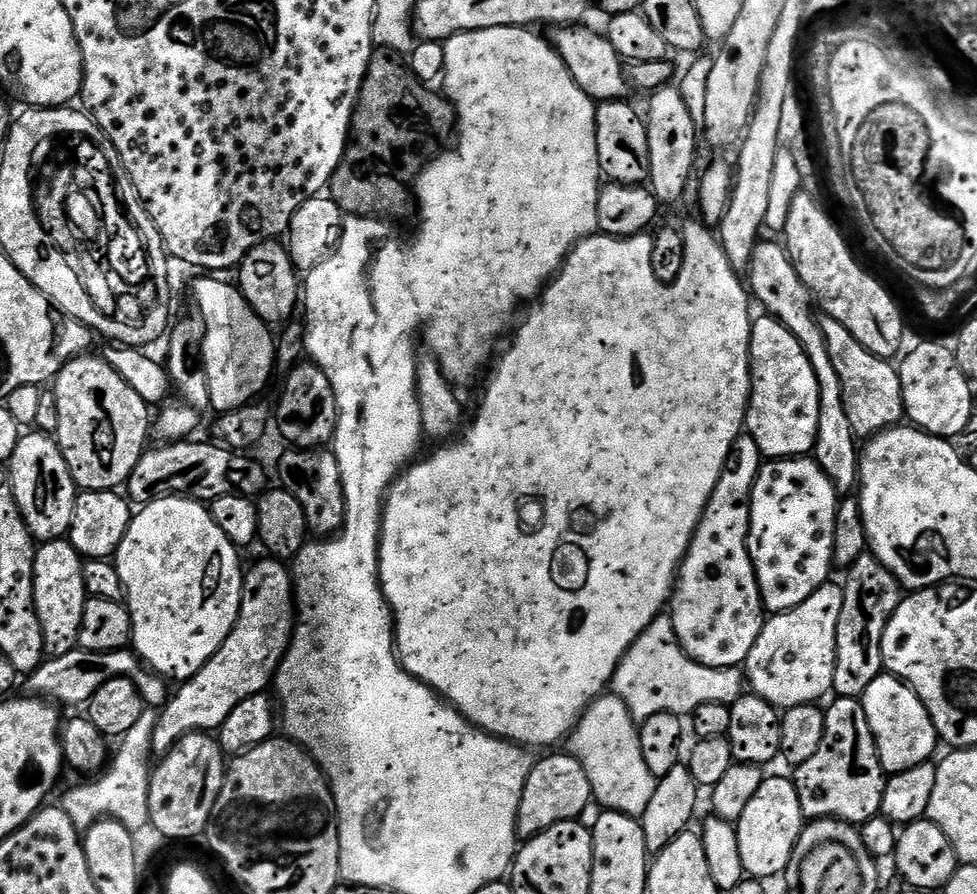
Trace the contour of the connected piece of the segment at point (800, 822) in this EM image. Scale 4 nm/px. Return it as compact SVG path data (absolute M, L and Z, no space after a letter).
M769 775L758 786L758 794L746 806L740 820L735 821L738 850L742 850L742 866L752 878L765 878L787 873L794 846L804 829L806 817L798 802L798 790L791 779Z

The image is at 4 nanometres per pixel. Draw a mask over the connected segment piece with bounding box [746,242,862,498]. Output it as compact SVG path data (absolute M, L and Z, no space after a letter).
M780 242L757 244L752 262L746 269L746 280L755 303L757 300L764 304L763 311L782 322L782 326L786 326L786 330L790 330L790 334L794 334L794 338L802 342L802 350L806 350L806 358L810 358L810 366L814 366L814 378L818 382L818 434L814 459L818 466L822 466L826 478L830 478L837 497L843 498L855 493L860 483L862 448L850 426L850 418L846 418L846 406L842 402L842 382L838 382L838 370L834 370L834 362L830 362L830 350L826 350L826 334L820 325L811 290L799 278L798 270L793 266L785 245Z

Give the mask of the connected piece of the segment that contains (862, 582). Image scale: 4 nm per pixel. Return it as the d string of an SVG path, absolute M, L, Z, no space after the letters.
M865 554L847 569L848 581L843 581L844 601L842 614L838 618L838 638L836 639L836 669L832 692L837 697L863 697L866 686L874 682L884 671L882 658L882 634L886 634L886 626L890 618L898 610L902 599L902 586L878 562L878 558Z

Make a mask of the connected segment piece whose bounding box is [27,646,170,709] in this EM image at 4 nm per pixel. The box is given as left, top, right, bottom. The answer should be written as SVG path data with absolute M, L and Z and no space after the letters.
M77 646L70 654L45 659L44 663L38 666L38 670L30 673L27 680L29 686L36 691L33 693L37 697L49 702L59 702L61 705L84 706L90 698L94 698L98 686L106 686L106 682L123 676L136 683L147 707L161 709L169 699L170 688L164 677L157 676L151 668L145 666L135 651L122 648L113 652L91 652Z

